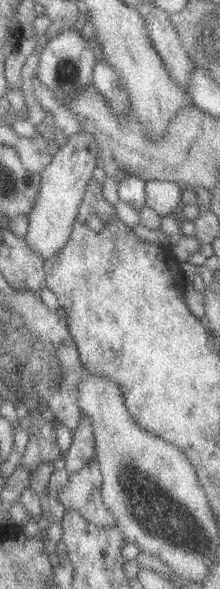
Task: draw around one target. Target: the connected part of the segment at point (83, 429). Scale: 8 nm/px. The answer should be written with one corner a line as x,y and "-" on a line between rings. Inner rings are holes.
81,415
78,425
72,431
71,442
64,456
64,468
67,470
67,472
73,473
76,471
82,471
83,468
87,468
88,461
93,457
93,448
94,437
92,423
87,416

